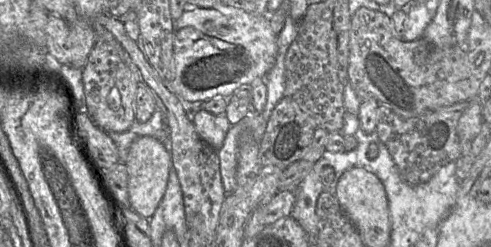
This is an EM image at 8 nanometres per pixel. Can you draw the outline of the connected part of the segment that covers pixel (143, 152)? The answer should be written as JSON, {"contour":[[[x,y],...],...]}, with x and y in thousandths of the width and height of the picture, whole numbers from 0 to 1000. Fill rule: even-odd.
{"contour":[[[308,551],[277,559],[265,587],[255,668],[261,700],[261,781],[267,842],[303,887],[324,830],[342,737],[348,628],[336,587]]]}

